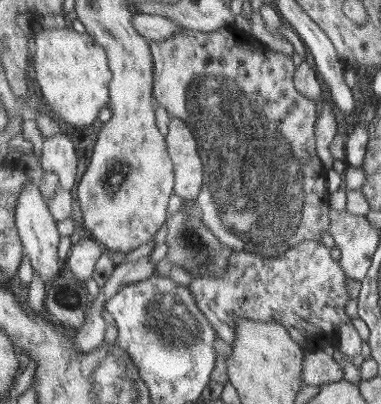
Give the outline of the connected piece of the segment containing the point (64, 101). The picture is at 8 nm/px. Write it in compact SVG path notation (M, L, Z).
M73 28L62 30L40 30L34 32L35 54L32 57L35 70L33 77L40 86L40 92L62 123L73 127L96 126L100 114L108 110L111 102L111 67L107 52L99 46L90 34L76 32Z

